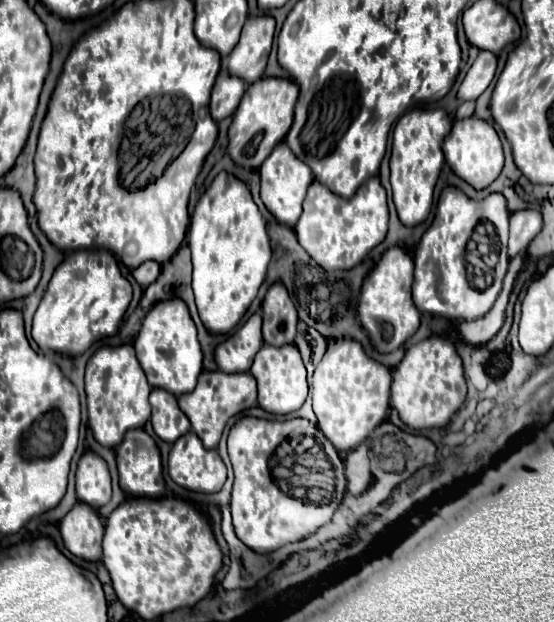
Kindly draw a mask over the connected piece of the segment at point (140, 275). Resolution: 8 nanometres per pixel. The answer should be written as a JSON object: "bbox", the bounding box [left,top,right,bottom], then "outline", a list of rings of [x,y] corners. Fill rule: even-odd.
{"bbox":[132,262,160,288],"outline":[[[144,262],[142,266],[138,266],[134,272],[132,272],[132,276],[134,276],[134,280],[142,286],[142,288],[146,288],[146,286],[150,286],[156,278],[158,278],[158,274],[160,274],[160,264],[158,262]]]}

